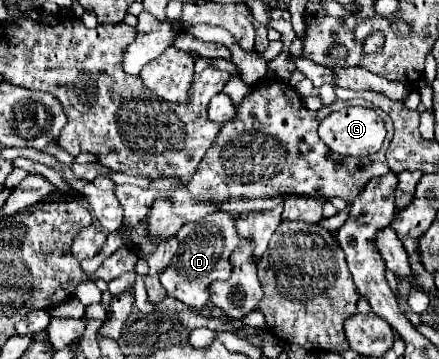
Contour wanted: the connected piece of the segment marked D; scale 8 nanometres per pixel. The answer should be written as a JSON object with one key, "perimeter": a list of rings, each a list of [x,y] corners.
{"perimeter":[[[212,213],[208,215],[208,219],[186,223],[176,237],[180,241],[178,253],[174,261],[160,273],[160,283],[166,289],[168,297],[174,297],[188,307],[200,309],[210,301],[208,287],[214,281],[230,279],[232,265],[228,263],[228,259],[230,253],[236,249],[236,243],[240,241],[240,235],[236,231],[236,221],[230,213]]]}

